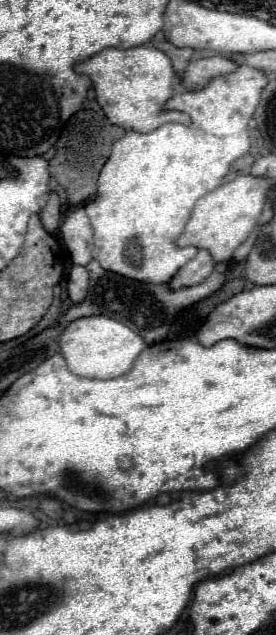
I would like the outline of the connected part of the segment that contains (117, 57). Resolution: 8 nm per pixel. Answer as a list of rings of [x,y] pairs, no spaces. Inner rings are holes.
[[[141,45],[127,51],[103,49],[101,53],[79,63],[75,69],[77,73],[85,73],[91,77],[97,103],[113,125],[139,133],[149,133],[151,129],[157,129],[159,125],[177,119],[175,111],[165,109],[165,103],[173,95],[175,79],[171,59],[151,45]]]

